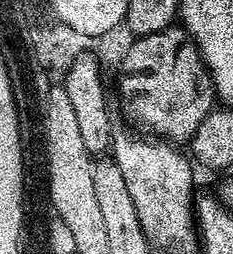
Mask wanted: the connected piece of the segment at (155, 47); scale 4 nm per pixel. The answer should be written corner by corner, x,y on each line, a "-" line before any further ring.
172,24
164,31
156,31
131,42
122,57
122,66
118,69
118,97
122,100
122,109
126,112
127,119
135,121
139,130
167,143
189,142
200,123
204,123
204,119
216,105
214,82
210,80
210,72
206,70
206,64
198,54
194,40
187,35
185,29

